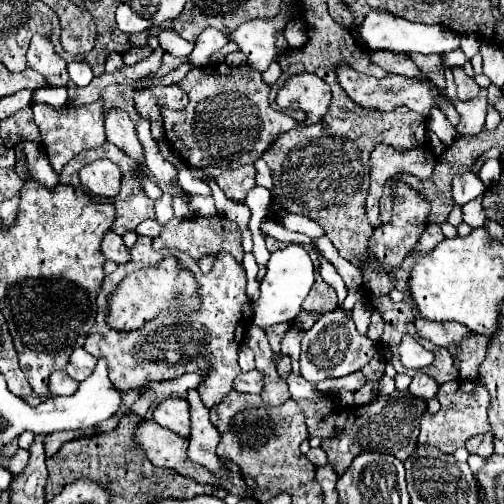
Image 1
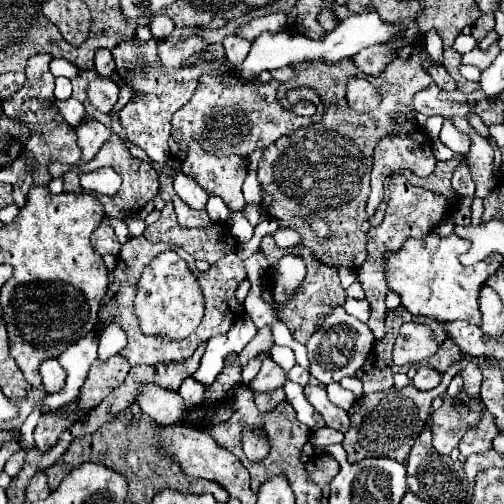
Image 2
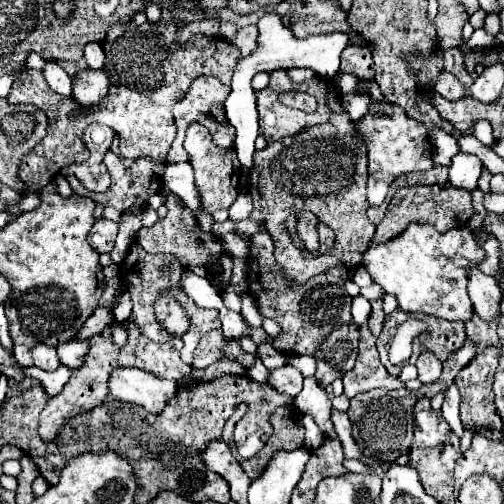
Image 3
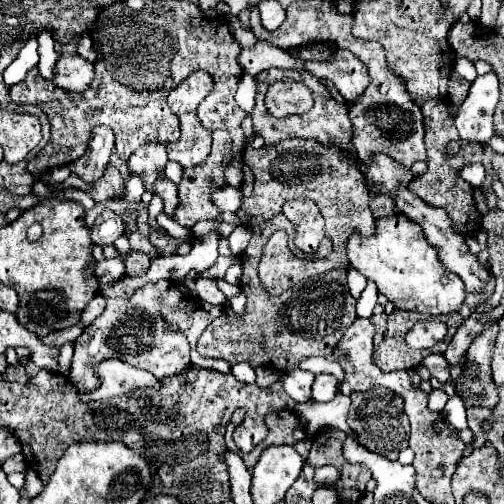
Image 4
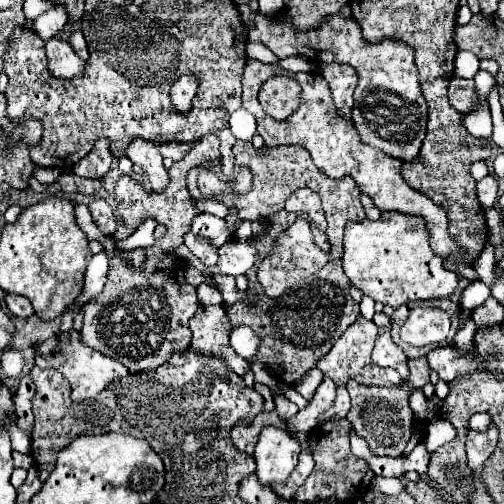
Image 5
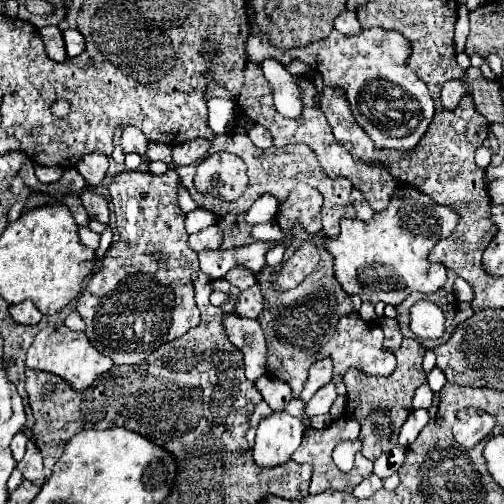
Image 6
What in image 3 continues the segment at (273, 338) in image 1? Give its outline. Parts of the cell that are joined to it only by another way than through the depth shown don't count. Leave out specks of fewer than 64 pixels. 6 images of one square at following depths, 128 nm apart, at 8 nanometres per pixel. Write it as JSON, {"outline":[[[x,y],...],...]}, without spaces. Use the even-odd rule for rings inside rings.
{"outline":[[[224,358],[224,360],[216,360],[206,370],[192,370],[192,376],[200,382],[200,380],[214,380],[214,378],[220,378],[220,376],[226,376],[226,374],[240,376],[242,372],[244,372],[244,366],[238,360]]]}

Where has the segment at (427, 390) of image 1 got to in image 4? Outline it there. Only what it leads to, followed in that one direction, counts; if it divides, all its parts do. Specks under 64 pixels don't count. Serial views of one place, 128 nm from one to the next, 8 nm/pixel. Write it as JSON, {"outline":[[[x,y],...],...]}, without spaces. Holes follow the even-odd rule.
{"outline":[[[428,354],[428,356],[422,358],[420,364],[426,366],[426,368],[430,368],[430,376],[432,378],[436,378],[440,382],[448,382],[448,378],[450,378],[450,366],[448,366],[444,354]]]}

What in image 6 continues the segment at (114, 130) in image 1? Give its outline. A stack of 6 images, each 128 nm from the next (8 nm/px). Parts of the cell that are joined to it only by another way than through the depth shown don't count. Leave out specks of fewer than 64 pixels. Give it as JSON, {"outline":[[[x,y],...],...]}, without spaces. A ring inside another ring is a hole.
{"outline":[[[44,26],[44,28],[40,28],[40,36],[42,36],[42,40],[44,40],[46,54],[48,54],[54,62],[66,62],[66,60],[68,60],[62,32],[60,32],[56,26]]]}

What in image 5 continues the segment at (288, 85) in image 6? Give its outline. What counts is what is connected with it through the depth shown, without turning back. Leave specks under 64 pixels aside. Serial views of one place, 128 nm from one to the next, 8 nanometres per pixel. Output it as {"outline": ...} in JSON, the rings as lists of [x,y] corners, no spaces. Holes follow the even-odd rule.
{"outline":[[[256,42],[246,44],[246,54],[250,58],[258,58],[260,62],[270,62],[270,64],[276,64],[276,60],[278,60],[264,44],[256,44]]]}

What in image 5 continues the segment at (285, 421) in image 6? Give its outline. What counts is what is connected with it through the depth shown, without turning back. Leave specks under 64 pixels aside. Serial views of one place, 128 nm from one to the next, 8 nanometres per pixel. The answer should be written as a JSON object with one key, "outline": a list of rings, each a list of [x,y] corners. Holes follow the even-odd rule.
{"outline":[[[266,426],[260,432],[258,444],[254,448],[256,476],[262,486],[272,486],[276,482],[288,480],[298,464],[300,444],[294,434],[274,426]]]}

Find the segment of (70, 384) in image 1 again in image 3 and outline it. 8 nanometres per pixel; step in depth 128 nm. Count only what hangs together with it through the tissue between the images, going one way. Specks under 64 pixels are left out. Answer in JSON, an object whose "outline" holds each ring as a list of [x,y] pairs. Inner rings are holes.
{"outline":[[[38,344],[38,346],[32,350],[32,358],[34,358],[34,366],[36,366],[36,368],[42,368],[42,370],[46,370],[46,372],[54,372],[54,370],[60,368],[60,360],[58,360],[56,348],[52,348],[52,346]]]}

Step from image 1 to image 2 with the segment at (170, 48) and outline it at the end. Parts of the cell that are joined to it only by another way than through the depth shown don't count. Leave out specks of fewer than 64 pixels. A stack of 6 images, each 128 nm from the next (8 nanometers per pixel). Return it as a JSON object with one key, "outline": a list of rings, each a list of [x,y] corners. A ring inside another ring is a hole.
{"outline":[[[154,16],[150,22],[150,30],[156,40],[166,40],[174,32],[174,22],[168,16]]]}

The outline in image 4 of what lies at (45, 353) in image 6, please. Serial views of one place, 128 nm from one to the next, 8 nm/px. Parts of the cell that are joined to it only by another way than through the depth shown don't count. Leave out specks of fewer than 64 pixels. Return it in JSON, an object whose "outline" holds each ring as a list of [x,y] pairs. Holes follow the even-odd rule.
{"outline":[[[104,360],[96,372],[102,380],[102,386],[96,392],[80,394],[82,402],[108,400],[108,398],[116,398],[116,396],[128,394],[138,388],[154,388],[154,390],[162,388],[162,384],[156,376],[152,376],[150,372],[140,370],[136,366],[124,364],[120,360]]]}

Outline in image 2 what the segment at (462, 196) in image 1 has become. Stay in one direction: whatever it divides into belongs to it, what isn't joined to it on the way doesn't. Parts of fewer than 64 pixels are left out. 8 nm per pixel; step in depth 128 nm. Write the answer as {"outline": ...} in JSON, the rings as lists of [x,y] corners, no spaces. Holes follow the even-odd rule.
{"outline":[[[462,162],[462,164],[458,166],[458,170],[454,172],[454,176],[452,176],[452,186],[454,186],[454,190],[456,190],[458,196],[474,196],[476,186],[474,186],[474,182],[472,182],[472,178],[470,178],[470,172],[468,172],[466,162]]]}

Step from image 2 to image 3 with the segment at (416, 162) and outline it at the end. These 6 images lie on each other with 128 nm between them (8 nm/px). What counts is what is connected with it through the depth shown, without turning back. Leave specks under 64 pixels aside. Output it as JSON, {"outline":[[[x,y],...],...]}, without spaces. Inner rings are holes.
{"outline":[[[374,102],[382,112],[380,118],[366,116],[358,122],[358,130],[368,146],[368,202],[370,206],[380,206],[386,198],[388,186],[394,178],[408,172],[424,172],[434,166],[432,162],[432,144],[424,124],[414,118],[408,118],[406,112],[396,104]]]}

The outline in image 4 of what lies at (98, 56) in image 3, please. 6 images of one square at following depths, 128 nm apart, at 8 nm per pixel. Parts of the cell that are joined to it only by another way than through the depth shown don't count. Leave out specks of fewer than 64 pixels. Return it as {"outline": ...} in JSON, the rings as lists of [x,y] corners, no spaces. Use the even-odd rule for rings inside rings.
{"outline":[[[84,36],[84,38],[78,40],[78,54],[80,54],[82,58],[86,58],[88,62],[94,62],[94,60],[96,60],[96,52],[94,52],[94,48],[92,48],[90,36]]]}

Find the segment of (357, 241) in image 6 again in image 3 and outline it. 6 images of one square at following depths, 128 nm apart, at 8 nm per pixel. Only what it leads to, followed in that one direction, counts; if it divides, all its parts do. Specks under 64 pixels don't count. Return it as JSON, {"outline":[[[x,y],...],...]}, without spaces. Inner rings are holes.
{"outline":[[[410,224],[398,238],[384,244],[370,244],[364,252],[362,266],[386,294],[398,298],[398,304],[408,314],[430,314],[444,320],[468,322],[474,314],[468,296],[468,272],[484,262],[486,254],[476,246],[474,234],[464,228],[452,228],[440,234],[426,224]]]}

